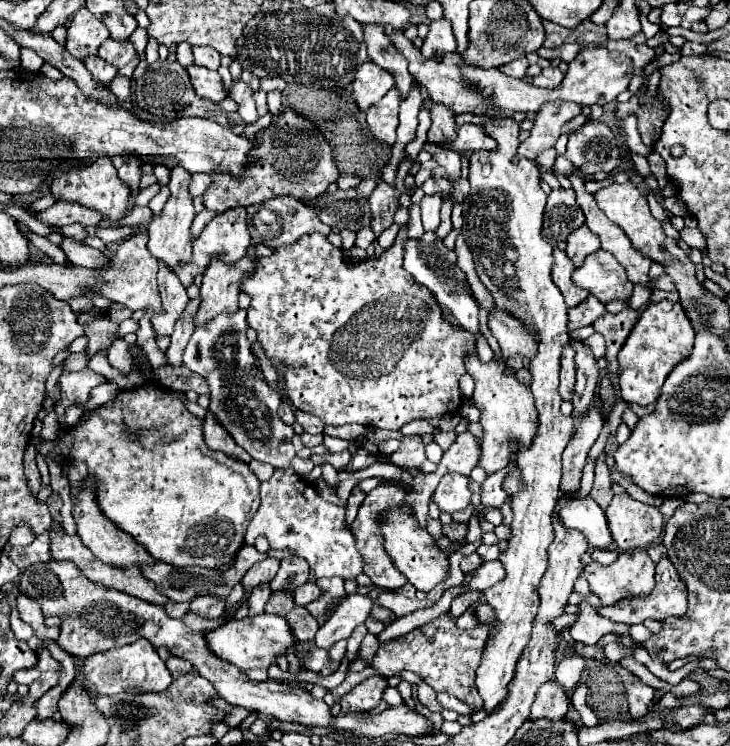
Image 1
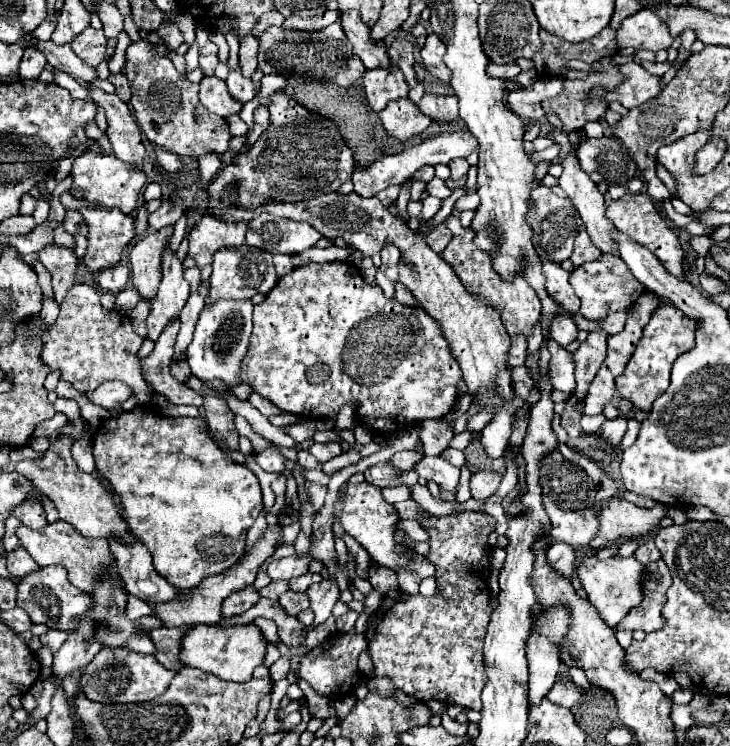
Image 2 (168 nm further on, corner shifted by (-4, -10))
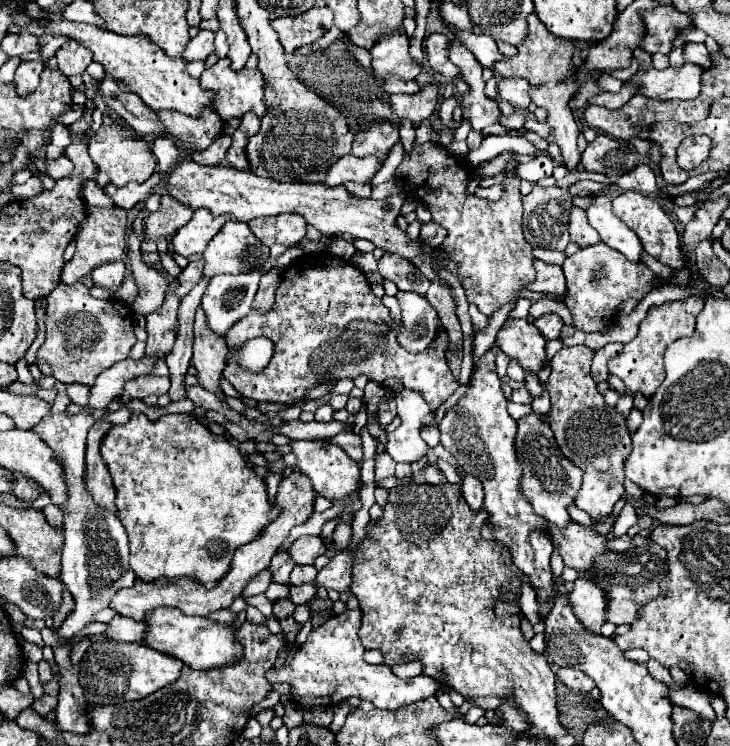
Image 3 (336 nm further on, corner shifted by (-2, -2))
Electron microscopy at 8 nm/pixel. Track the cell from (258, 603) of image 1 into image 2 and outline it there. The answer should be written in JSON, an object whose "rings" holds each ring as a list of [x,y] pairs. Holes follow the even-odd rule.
{"rings":[[[271,581],[267,587],[263,587],[259,593],[263,595],[263,597],[267,597],[267,599],[273,599],[273,601],[277,601],[279,599],[279,595],[283,593],[283,591],[287,591],[289,589],[289,581]]]}

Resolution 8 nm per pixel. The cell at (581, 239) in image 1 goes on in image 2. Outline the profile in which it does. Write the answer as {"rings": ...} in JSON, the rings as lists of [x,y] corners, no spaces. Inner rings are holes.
{"rings":[[[581,227],[579,235],[575,237],[575,249],[573,249],[573,255],[571,255],[573,265],[577,267],[577,265],[581,265],[581,263],[585,263],[585,261],[595,261],[595,259],[599,259],[599,257],[601,257],[601,251],[593,245],[593,241],[591,241],[591,237],[587,235],[585,227]]]}

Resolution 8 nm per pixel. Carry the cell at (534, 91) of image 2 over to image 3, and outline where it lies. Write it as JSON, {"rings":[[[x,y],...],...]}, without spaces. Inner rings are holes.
{"rings":[[[501,79],[499,85],[499,97],[507,103],[511,103],[515,109],[527,109],[531,105],[531,85],[527,79]]]}

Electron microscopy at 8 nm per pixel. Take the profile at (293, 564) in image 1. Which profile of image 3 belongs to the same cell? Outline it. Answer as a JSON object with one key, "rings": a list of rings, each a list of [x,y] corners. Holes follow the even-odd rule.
{"rings":[[[295,565],[295,569],[291,571],[291,583],[293,585],[303,585],[303,583],[311,583],[317,575],[317,569],[313,565]]]}

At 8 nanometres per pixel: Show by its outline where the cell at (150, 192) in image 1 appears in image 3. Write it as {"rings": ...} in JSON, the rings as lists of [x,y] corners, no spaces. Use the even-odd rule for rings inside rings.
{"rings":[[[87,205],[87,215],[77,231],[75,243],[77,243],[77,251],[73,255],[73,259],[65,265],[61,281],[63,283],[77,283],[81,281],[81,277],[89,275],[95,267],[103,265],[103,263],[111,263],[111,261],[121,261],[125,247],[127,247],[127,211],[121,207],[95,207],[95,205]]]}

